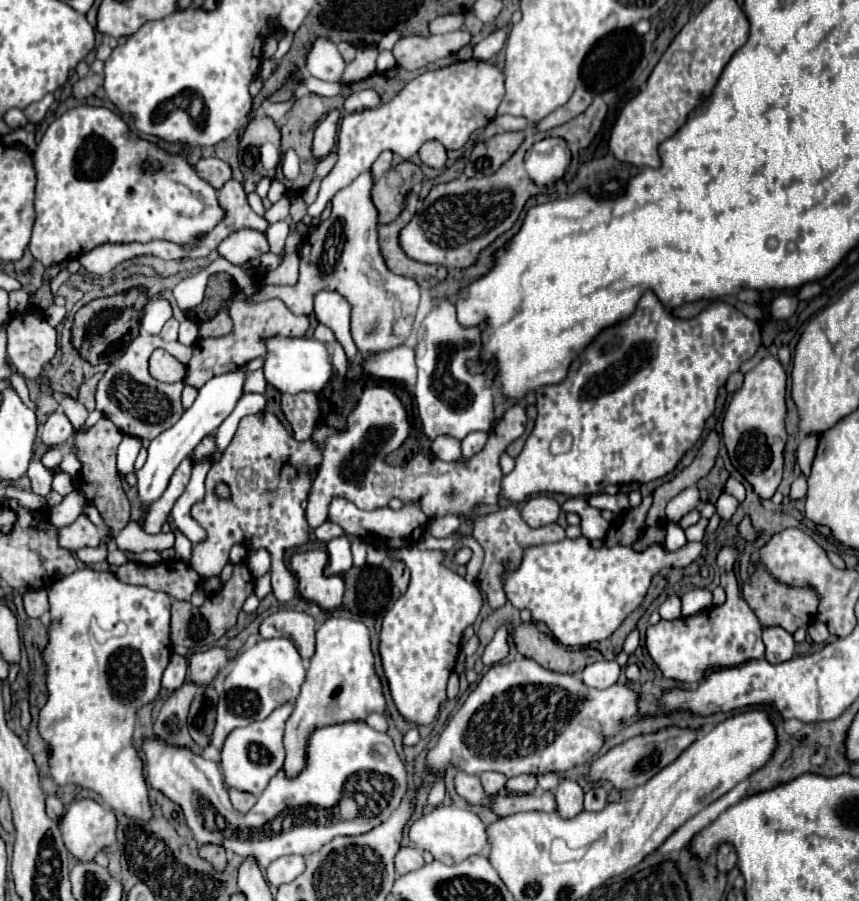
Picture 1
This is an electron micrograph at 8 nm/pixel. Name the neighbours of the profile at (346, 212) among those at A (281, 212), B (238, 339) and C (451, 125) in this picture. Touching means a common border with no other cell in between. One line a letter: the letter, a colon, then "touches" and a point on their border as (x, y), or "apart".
A: apart
B: touches (282, 301)
C: touches (349, 183)

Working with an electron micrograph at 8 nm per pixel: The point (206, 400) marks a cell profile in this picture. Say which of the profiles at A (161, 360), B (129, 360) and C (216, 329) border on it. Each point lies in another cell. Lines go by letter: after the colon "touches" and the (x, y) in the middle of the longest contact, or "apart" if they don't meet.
A: apart
B: touches (169, 427)
C: apart

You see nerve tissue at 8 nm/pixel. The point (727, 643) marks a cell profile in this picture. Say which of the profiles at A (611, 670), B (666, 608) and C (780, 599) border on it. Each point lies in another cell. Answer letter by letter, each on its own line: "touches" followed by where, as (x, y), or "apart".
A: apart
B: touches (671, 619)
C: touches (750, 607)

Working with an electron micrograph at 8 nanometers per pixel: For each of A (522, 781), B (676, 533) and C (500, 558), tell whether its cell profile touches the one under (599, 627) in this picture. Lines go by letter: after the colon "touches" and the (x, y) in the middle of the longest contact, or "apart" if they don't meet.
A: apart
B: touches (674, 551)
C: touches (519, 563)

